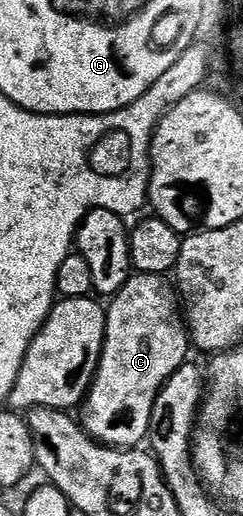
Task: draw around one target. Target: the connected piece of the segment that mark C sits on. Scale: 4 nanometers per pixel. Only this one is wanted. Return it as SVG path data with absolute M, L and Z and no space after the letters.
M135 273L134 275L131 275L128 283L126 283L125 286L119 290L117 295L109 301L110 306L108 304L105 311L105 338L102 342L101 354L96 362L96 369L98 368L98 370L95 378L93 376L84 401L80 406L78 420L81 427L87 432L87 435L90 435L99 443L106 444L113 448L132 450L141 445L139 443L145 438L145 436L147 439L153 425L154 402L157 400L158 393L165 387L165 383L170 379L170 376L174 374L177 369L182 368L189 359L188 350L191 351L192 342L189 338L189 331L185 326L185 321L180 307L180 300L175 287L171 283L169 285L165 280L166 278L159 273Z

